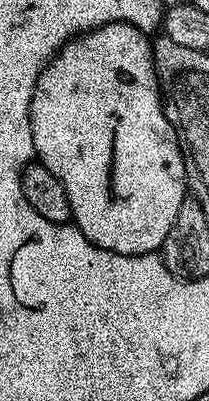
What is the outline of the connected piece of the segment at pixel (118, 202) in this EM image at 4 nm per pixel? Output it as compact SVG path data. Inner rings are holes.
M109 23L65 43L42 71L38 84L34 86L34 96L30 102L30 124L37 162L45 165L48 173L52 173L52 177L56 177L60 185L64 185L64 193L68 193L73 226L77 227L80 233L84 233L84 237L88 237L92 245L121 255L148 255L161 248L163 241L168 237L168 229L172 229L176 221L176 213L180 213L180 205L188 197L188 188L184 148L178 142L178 135L166 115L164 100L160 94L160 76L156 70L152 39L147 32L132 26L131 23Z

